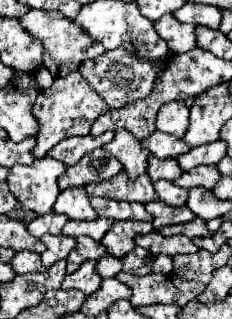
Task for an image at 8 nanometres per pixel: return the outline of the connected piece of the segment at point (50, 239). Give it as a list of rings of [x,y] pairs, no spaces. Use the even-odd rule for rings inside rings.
[[[45,234],[41,238],[41,242],[47,246],[47,250],[41,254],[41,260],[43,260],[43,266],[51,266],[55,264],[57,260],[61,258],[67,258],[69,252],[75,248],[75,238],[69,238],[69,236],[53,236],[53,234]]]

